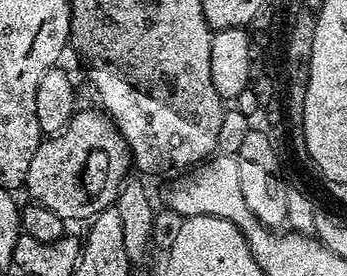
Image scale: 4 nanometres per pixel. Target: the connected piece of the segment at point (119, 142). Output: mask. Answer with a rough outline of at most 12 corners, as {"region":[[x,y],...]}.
{"region":[[104,111],[42,139],[23,188],[66,222],[116,205],[129,144]]}

